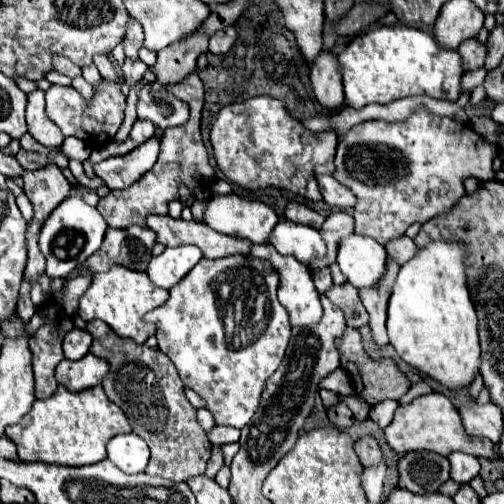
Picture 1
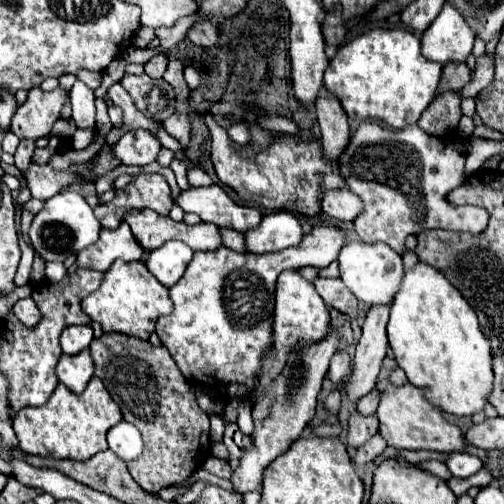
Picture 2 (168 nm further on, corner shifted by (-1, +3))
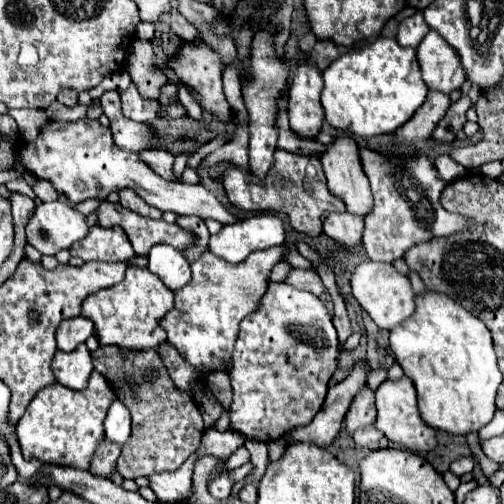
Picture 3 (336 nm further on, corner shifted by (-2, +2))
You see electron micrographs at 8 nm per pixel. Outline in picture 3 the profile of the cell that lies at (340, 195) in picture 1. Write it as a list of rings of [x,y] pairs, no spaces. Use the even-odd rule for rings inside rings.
[[[332,212],[324,220],[324,232],[332,240],[348,246],[350,250],[360,242],[362,230],[364,230],[364,218],[360,218],[358,214]]]

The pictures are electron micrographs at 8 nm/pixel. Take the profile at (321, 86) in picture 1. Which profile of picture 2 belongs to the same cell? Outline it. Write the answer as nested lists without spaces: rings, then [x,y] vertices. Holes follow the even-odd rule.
[[[327,91],[319,95],[319,99],[315,101],[315,109],[319,117],[319,127],[321,127],[323,155],[329,161],[337,163],[349,145],[347,115],[343,113],[343,107],[339,105],[339,101]]]

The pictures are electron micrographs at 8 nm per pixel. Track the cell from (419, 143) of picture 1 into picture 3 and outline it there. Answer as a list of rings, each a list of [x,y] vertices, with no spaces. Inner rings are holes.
[[[360,148],[360,158],[374,194],[374,206],[366,216],[366,228],[362,234],[362,246],[366,248],[370,260],[394,262],[414,244],[464,232],[468,226],[472,226],[472,218],[452,214],[440,206],[440,194],[448,184],[438,176],[436,166],[426,152],[404,156],[402,162],[390,162],[390,158],[380,152]]]

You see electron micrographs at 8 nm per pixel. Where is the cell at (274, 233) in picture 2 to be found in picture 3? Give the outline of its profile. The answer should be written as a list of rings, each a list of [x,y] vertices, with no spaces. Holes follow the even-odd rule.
[[[258,214],[242,222],[224,226],[218,234],[210,236],[208,250],[216,256],[238,264],[256,250],[280,246],[286,240],[286,228],[276,214]]]

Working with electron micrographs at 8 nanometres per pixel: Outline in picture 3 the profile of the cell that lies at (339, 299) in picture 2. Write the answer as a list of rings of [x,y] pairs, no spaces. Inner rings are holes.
[[[292,270],[286,278],[288,284],[300,288],[300,290],[306,290],[306,292],[312,292],[314,296],[320,296],[324,292],[324,284],[320,280],[320,276],[314,272],[314,270]]]

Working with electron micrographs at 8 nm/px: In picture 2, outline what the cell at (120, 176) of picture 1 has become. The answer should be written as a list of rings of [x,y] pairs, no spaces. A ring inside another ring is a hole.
[[[31,163],[31,169],[27,171],[25,179],[27,179],[27,187],[31,189],[31,195],[41,201],[47,201],[63,187],[79,181],[79,177],[71,169],[63,173],[55,173],[49,165],[35,165],[35,163]]]

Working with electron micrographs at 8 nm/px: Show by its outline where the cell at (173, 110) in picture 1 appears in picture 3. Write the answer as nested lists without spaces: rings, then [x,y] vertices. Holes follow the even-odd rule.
[[[130,84],[122,94],[122,110],[124,116],[136,120],[136,122],[154,122],[160,118],[160,102],[158,100],[146,100],[140,96],[136,84]]]

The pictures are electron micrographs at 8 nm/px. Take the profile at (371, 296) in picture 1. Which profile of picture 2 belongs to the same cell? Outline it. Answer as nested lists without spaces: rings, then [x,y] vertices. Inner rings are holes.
[[[389,305],[371,307],[367,313],[363,323],[363,337],[357,343],[351,375],[345,383],[345,395],[349,401],[359,401],[375,387],[375,379],[387,353],[387,319]]]

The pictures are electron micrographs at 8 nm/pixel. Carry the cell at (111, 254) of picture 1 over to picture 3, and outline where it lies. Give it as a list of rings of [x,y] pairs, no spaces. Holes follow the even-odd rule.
[[[98,224],[90,228],[84,240],[76,242],[70,248],[70,254],[82,258],[84,262],[100,260],[100,262],[124,262],[124,264],[130,264],[132,258],[136,256],[124,230],[120,230],[118,226],[102,228]]]

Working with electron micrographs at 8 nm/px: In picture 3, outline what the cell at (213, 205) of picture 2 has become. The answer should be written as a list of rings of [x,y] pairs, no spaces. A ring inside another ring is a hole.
[[[82,118],[78,122],[48,122],[40,130],[36,142],[18,142],[18,154],[22,156],[28,172],[36,174],[38,178],[50,180],[58,194],[68,198],[72,204],[84,202],[88,198],[106,200],[110,192],[116,192],[120,188],[132,188],[150,206],[156,206],[162,212],[174,212],[178,216],[194,214],[202,220],[218,220],[220,224],[238,222],[238,218],[230,214],[228,208],[206,186],[168,182],[156,176],[134,152],[118,150],[112,140],[110,128],[104,128],[98,120]]]

